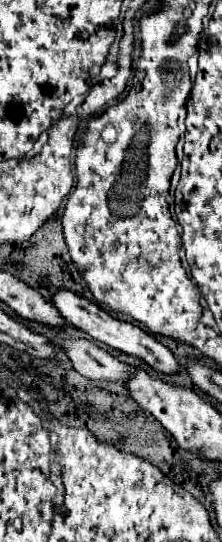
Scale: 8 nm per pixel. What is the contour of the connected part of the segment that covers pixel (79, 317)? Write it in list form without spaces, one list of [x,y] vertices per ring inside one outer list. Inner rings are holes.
[[[57,288],[51,292],[51,304],[59,310],[59,314],[69,322],[73,324],[75,328],[87,332],[91,338],[95,338],[97,342],[103,342],[115,350],[121,350],[125,354],[131,354],[131,356],[137,356],[141,360],[145,360],[153,370],[157,372],[165,372],[165,374],[173,374],[179,370],[179,362],[173,358],[171,350],[167,350],[161,342],[157,342],[149,332],[141,330],[139,326],[133,326],[129,322],[123,322],[111,314],[107,314],[101,306],[97,306],[93,300],[85,298],[83,294],[77,294],[69,288]]]

